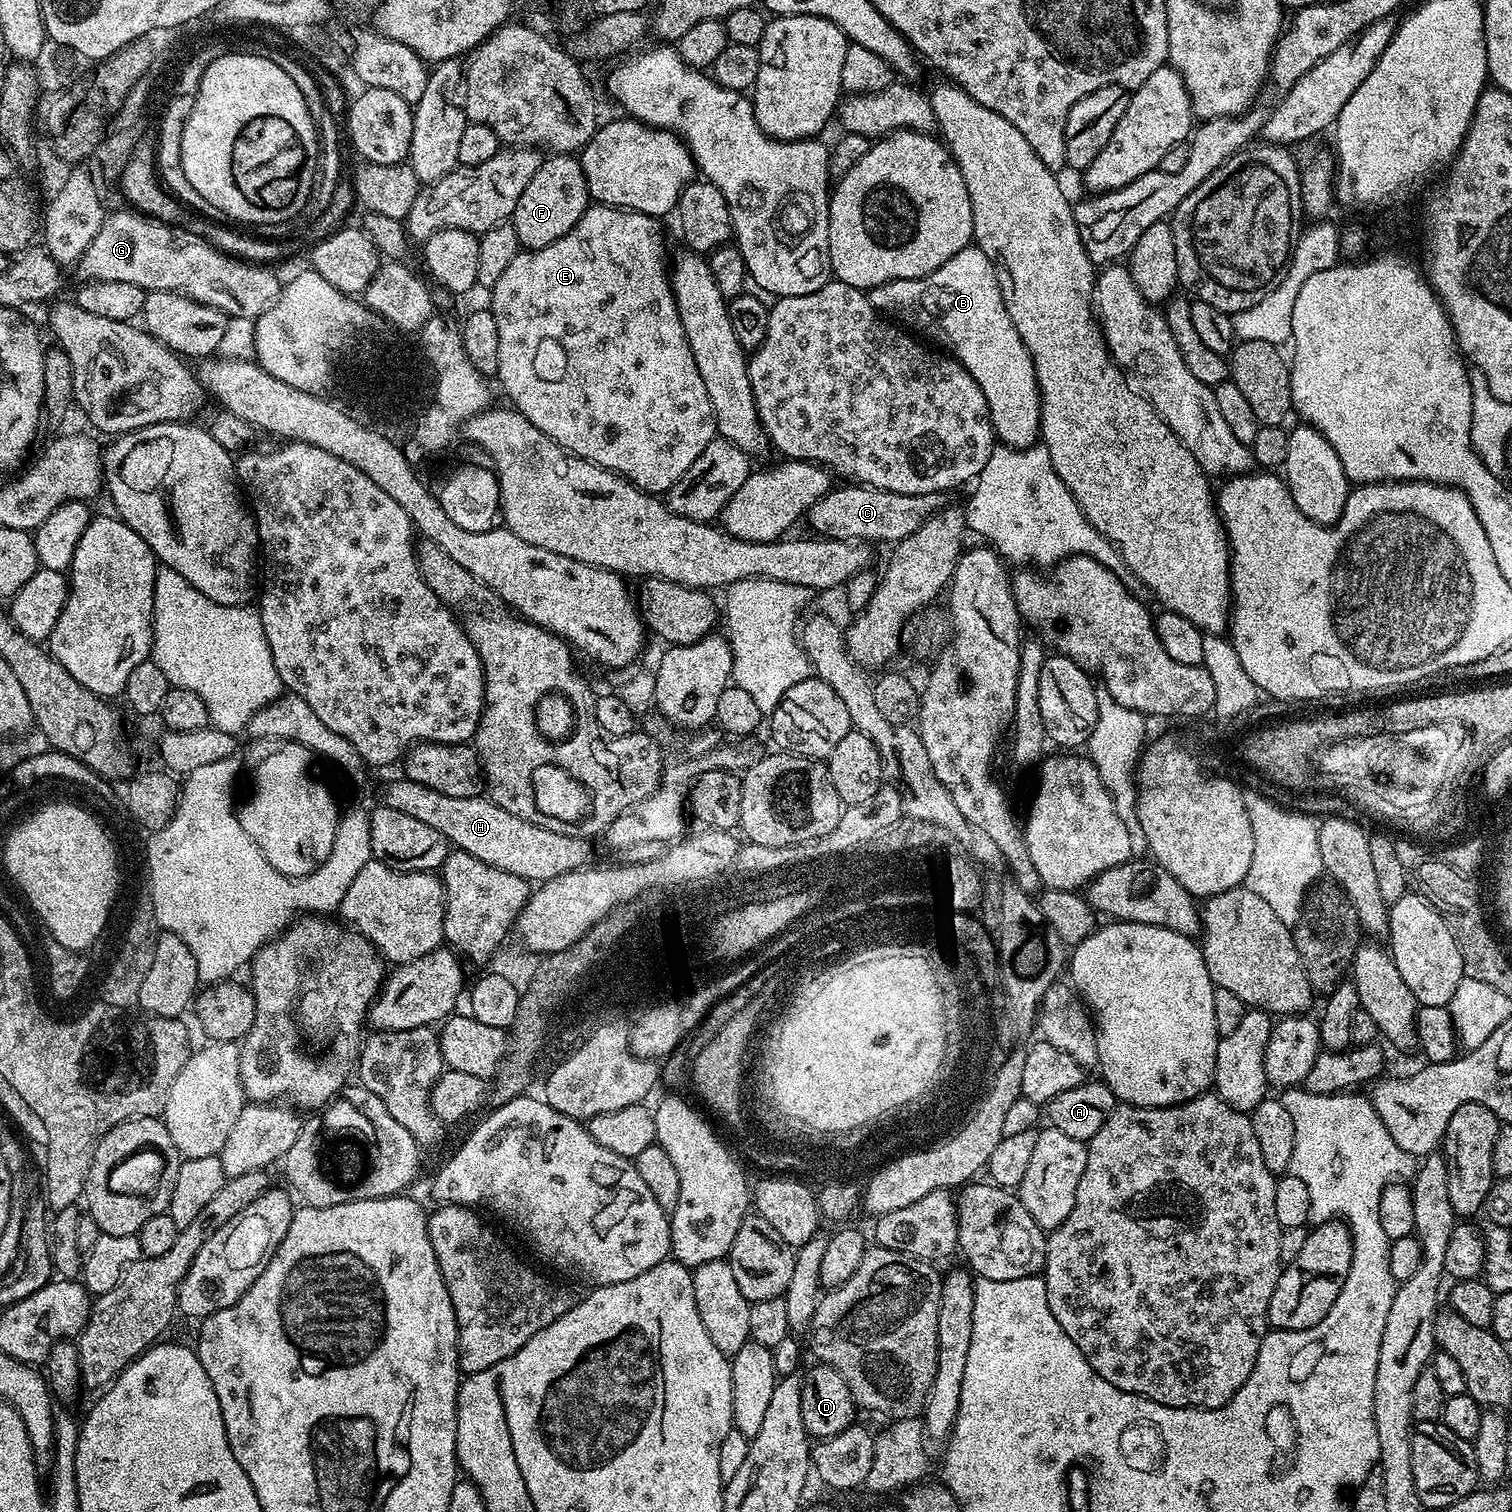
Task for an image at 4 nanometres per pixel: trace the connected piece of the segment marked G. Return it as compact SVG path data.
M135 210L128 212L109 211L104 217L97 237L89 244L89 248L81 254L78 268L84 275L85 281L101 280L102 282L134 282L134 286L149 292L180 292L192 300L202 302L211 308L217 308L225 316L241 316L255 321L262 313L280 297L282 280L272 273L271 267L262 264L250 264L247 260L238 260L221 252L198 234L190 234L185 228L177 228L174 224L167 224L155 220L153 216Z

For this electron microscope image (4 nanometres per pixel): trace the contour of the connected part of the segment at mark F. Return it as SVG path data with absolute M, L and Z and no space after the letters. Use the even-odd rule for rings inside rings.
M553 153L545 157L530 183L518 198L510 217L523 249L532 251L548 246L568 233L590 206L591 196L579 159L571 153Z

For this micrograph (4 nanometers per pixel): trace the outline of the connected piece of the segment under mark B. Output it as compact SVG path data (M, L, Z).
M981 248L958 250L950 262L938 266L930 275L880 284L868 292L868 297L882 314L910 326L921 337L929 336L933 345L947 349L982 386L992 420L1000 420L1000 416L1028 416L1028 408L1040 408L1034 362L1004 305L996 267Z

